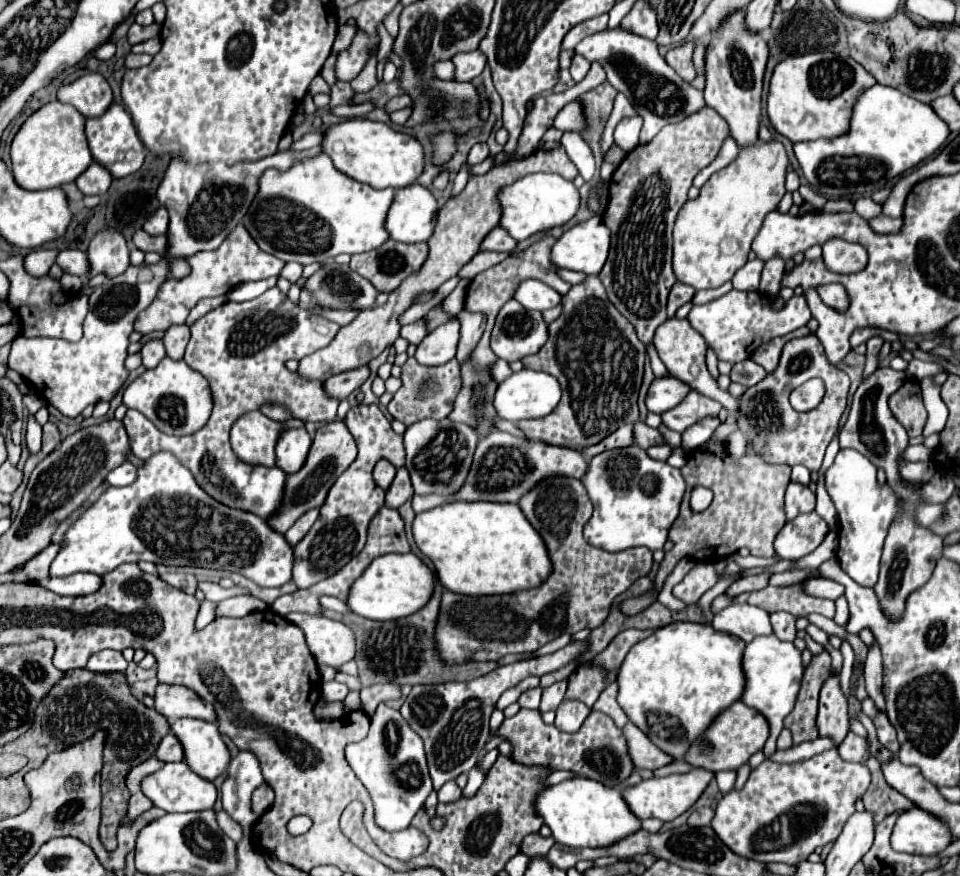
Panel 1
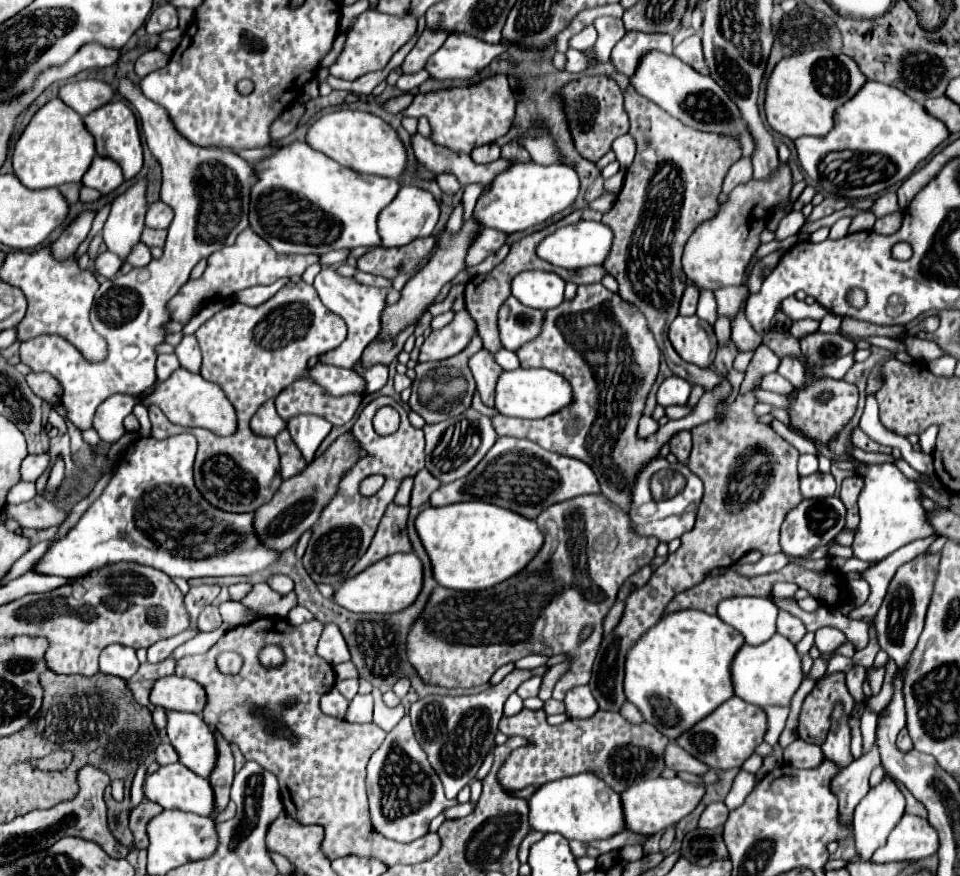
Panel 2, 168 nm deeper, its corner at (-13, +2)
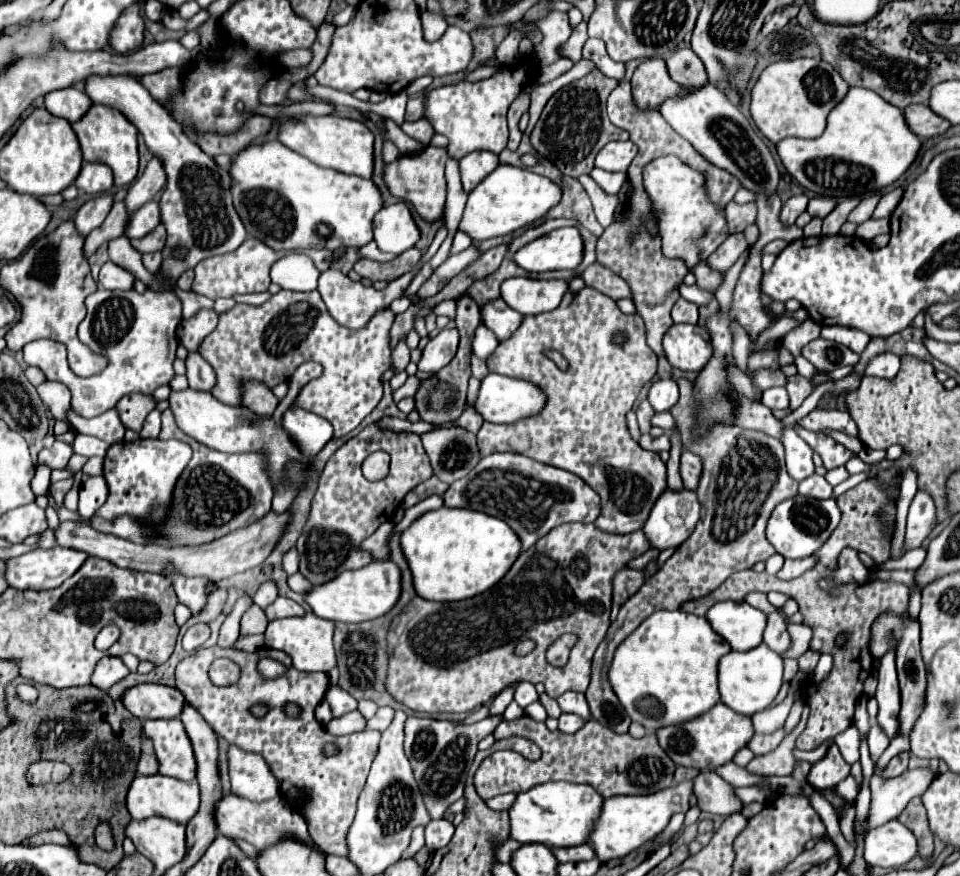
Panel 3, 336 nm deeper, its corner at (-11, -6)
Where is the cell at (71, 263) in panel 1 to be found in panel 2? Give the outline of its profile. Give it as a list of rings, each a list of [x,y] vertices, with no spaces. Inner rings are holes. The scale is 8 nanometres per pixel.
[[[105,251],[95,259],[95,271],[107,279],[117,275],[121,265],[123,265],[123,261],[119,261],[119,257],[115,257],[115,253],[111,253],[111,251]]]

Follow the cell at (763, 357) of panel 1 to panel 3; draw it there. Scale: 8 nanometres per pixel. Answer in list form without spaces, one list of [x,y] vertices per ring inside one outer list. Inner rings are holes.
[[[793,375],[793,377],[787,377],[785,389],[787,389],[789,399],[791,399],[791,409],[797,409],[811,395],[813,385],[809,381],[801,381],[799,375]]]

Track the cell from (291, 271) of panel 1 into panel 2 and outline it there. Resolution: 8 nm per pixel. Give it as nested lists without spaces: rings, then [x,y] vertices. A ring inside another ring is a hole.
[[[343,249],[343,251],[331,251],[331,253],[323,255],[319,263],[321,263],[323,267],[327,267],[327,265],[333,267],[333,265],[337,265],[337,263],[343,263],[347,257],[349,257],[349,251],[347,251],[347,249]]]

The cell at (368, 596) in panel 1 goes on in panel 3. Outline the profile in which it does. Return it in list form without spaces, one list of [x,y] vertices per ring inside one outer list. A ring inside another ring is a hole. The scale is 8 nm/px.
[[[373,561],[365,569],[357,569],[353,573],[343,573],[337,581],[329,581],[329,585],[313,587],[307,593],[307,603],[313,613],[321,619],[343,621],[343,623],[361,623],[383,617],[389,613],[401,597],[401,569],[393,561]]]

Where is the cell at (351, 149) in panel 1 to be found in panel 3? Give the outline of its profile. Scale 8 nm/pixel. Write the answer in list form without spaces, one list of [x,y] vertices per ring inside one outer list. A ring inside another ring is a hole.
[[[305,115],[295,119],[293,123],[281,125],[279,141],[287,145],[289,149],[297,151],[299,155],[305,155],[309,161],[313,161],[319,167],[335,169],[347,175],[359,175],[363,179],[373,177],[373,141],[375,135],[369,131],[369,127],[361,121],[337,117],[337,115],[323,115],[313,117]]]

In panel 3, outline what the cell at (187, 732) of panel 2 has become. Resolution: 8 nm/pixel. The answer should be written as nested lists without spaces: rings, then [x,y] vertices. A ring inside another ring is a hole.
[[[149,719],[145,721],[143,731],[155,745],[161,775],[169,775],[181,781],[197,779],[193,745],[179,719]]]

